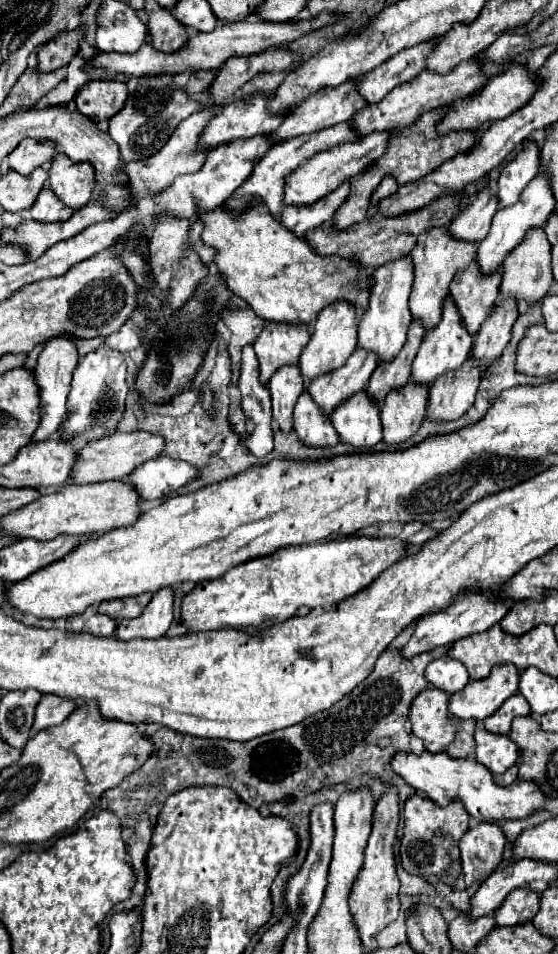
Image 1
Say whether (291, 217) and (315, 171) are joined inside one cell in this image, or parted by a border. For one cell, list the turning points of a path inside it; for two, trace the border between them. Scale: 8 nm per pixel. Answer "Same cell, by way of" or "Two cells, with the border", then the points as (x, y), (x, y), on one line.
Two cells, with the border (284, 206), (308, 207), (314, 202), (319, 202), (319, 199), (323, 199), (325, 195), (335, 191), (345, 181), (350, 180)

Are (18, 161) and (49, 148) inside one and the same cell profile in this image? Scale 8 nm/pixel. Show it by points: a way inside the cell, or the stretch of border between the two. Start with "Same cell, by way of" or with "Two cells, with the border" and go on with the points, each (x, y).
Same cell, by way of (33, 158)

